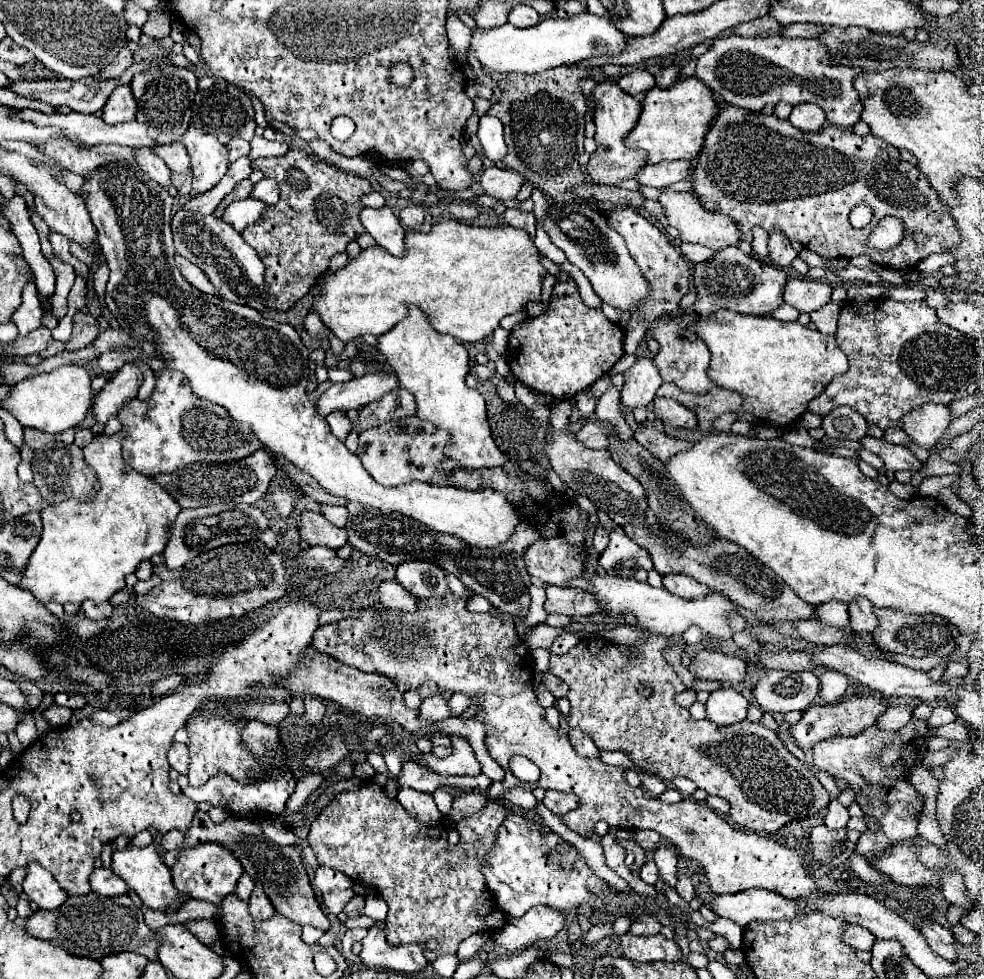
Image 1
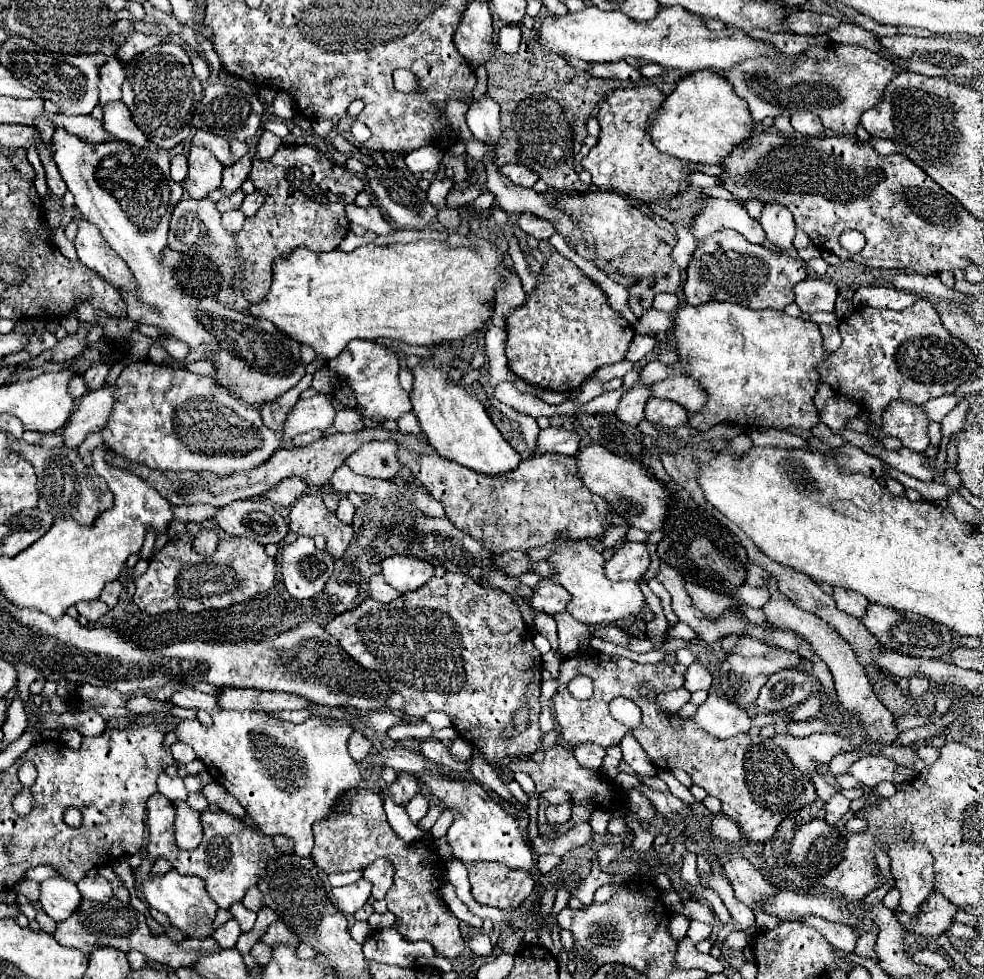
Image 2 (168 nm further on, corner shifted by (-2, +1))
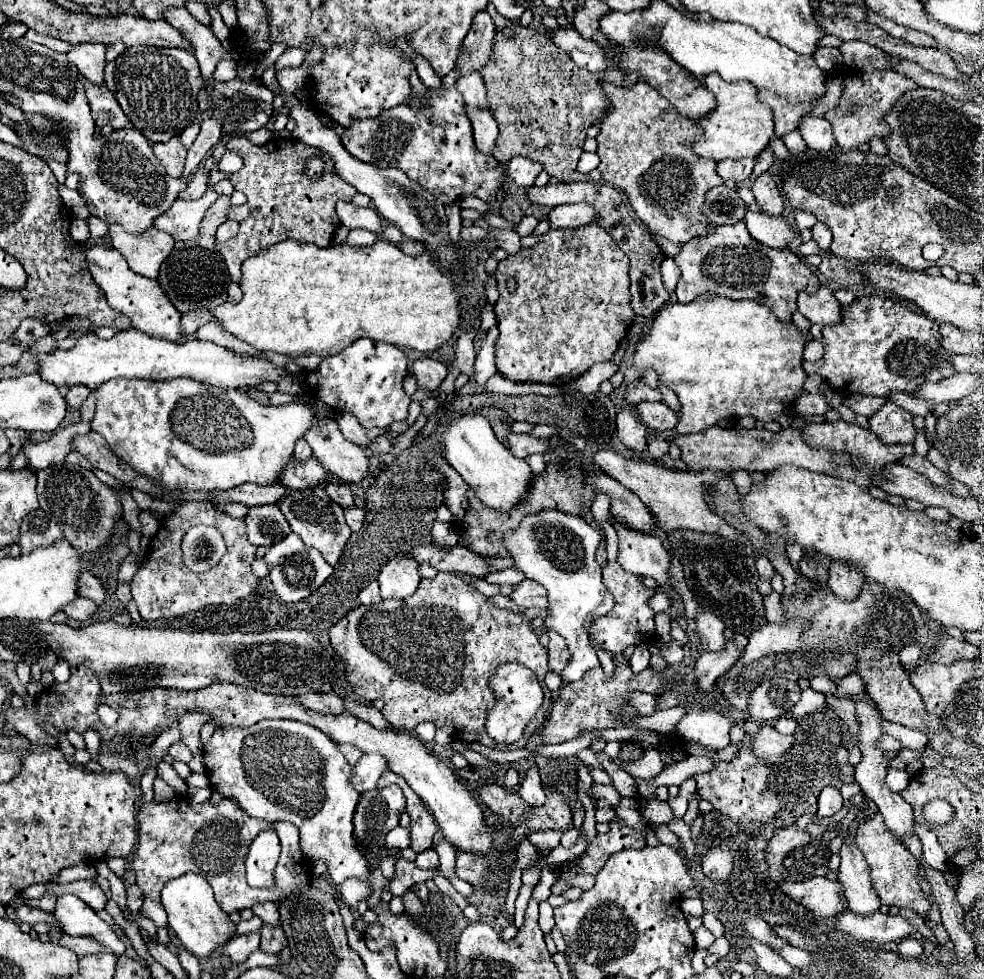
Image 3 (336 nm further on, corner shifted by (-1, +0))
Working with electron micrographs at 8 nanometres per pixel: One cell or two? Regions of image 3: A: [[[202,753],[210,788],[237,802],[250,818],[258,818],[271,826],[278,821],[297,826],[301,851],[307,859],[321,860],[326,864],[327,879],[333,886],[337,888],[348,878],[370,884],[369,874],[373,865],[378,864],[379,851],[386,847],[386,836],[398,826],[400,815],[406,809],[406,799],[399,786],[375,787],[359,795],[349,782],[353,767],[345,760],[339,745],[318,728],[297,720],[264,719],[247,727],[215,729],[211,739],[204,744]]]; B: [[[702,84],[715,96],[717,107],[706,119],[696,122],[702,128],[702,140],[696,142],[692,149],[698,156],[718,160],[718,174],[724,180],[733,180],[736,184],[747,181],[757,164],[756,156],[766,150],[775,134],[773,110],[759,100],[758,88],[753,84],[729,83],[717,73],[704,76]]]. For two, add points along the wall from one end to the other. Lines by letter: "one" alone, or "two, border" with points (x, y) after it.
A: two, border (360, 795), (356, 801), (352, 816), (352, 836), (355, 844), (373, 864)
B: two, border (756, 157), (741, 157), (739, 159), (726, 157), (718, 161)

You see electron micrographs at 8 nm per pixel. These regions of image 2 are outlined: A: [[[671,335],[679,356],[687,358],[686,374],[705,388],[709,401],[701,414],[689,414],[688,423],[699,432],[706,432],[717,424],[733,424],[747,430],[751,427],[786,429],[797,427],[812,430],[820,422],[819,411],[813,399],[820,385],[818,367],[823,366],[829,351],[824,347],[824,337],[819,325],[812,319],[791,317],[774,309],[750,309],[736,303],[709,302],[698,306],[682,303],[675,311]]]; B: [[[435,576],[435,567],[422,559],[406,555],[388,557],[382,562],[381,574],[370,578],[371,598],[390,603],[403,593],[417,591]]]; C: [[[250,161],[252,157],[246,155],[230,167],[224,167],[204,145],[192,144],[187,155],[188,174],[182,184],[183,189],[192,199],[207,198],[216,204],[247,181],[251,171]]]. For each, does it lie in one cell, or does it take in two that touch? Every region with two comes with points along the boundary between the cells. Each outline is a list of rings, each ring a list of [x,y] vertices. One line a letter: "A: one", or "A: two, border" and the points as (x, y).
A: one
B: two, border (381, 573), (383, 578), (401, 593)
C: two, border (225, 167), (222, 170), (222, 178), (219, 185), (207, 197)

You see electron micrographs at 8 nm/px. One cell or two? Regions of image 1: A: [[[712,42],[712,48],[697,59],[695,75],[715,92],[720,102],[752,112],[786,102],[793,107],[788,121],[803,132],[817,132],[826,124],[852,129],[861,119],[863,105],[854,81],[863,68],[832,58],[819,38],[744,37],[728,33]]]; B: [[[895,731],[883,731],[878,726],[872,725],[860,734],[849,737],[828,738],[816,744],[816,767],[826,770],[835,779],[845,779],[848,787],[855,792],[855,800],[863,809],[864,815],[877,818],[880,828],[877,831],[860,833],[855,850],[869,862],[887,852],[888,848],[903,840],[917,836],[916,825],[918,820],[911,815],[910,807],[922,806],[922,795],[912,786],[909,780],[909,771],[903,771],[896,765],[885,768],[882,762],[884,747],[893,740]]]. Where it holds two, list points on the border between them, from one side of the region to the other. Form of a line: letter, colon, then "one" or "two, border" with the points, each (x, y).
A: two, border (793, 107), (800, 102), (815, 103), (825, 114), (827, 123)
B: one

